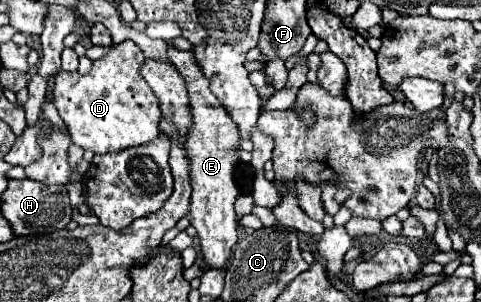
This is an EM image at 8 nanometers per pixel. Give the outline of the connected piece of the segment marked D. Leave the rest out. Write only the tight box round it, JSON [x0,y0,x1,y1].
[54,40,162,154]

